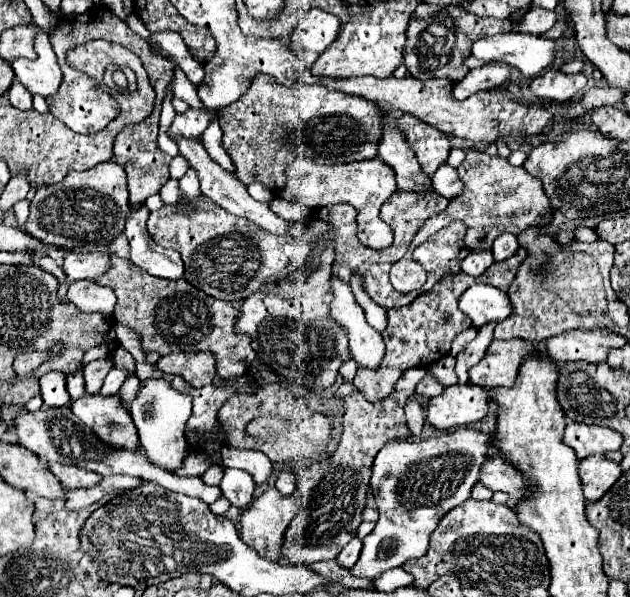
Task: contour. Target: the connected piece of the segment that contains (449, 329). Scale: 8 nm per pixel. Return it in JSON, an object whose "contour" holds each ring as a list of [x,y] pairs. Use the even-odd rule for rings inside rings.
{"contour":[[[520,249],[518,253],[514,253],[514,257],[508,257],[506,261],[496,261],[492,263],[482,275],[472,277],[466,275],[464,271],[460,273],[452,273],[450,277],[442,277],[442,281],[438,281],[428,293],[420,293],[408,307],[400,307],[400,309],[388,309],[388,325],[384,329],[384,343],[386,343],[386,353],[384,359],[380,363],[378,369],[362,369],[358,367],[356,377],[354,377],[354,387],[364,393],[364,397],[368,401],[382,401],[386,397],[390,397],[390,393],[394,391],[396,381],[400,379],[400,375],[406,369],[412,367],[424,367],[434,363],[436,359],[442,359],[444,355],[448,355],[452,339],[462,333],[464,329],[468,329],[472,325],[472,321],[458,309],[458,297],[474,283],[488,283],[494,285],[496,289],[508,291],[510,281],[516,275],[518,265],[522,263],[522,259],[526,257],[524,249]]]}

